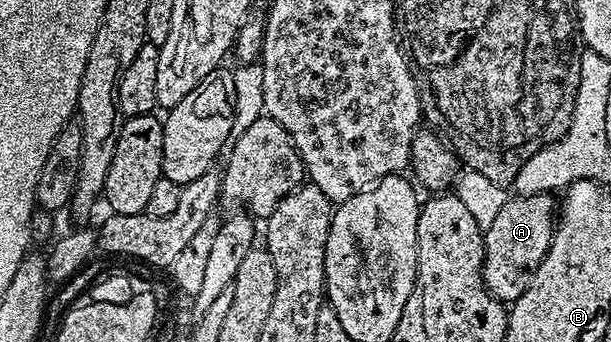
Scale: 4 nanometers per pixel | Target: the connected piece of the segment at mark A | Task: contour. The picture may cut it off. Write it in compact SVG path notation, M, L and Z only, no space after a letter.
M528 193L525 197L509 196L502 211L484 234L484 286L499 301L517 301L530 287L532 274L550 251L556 233L558 201L548 193Z

